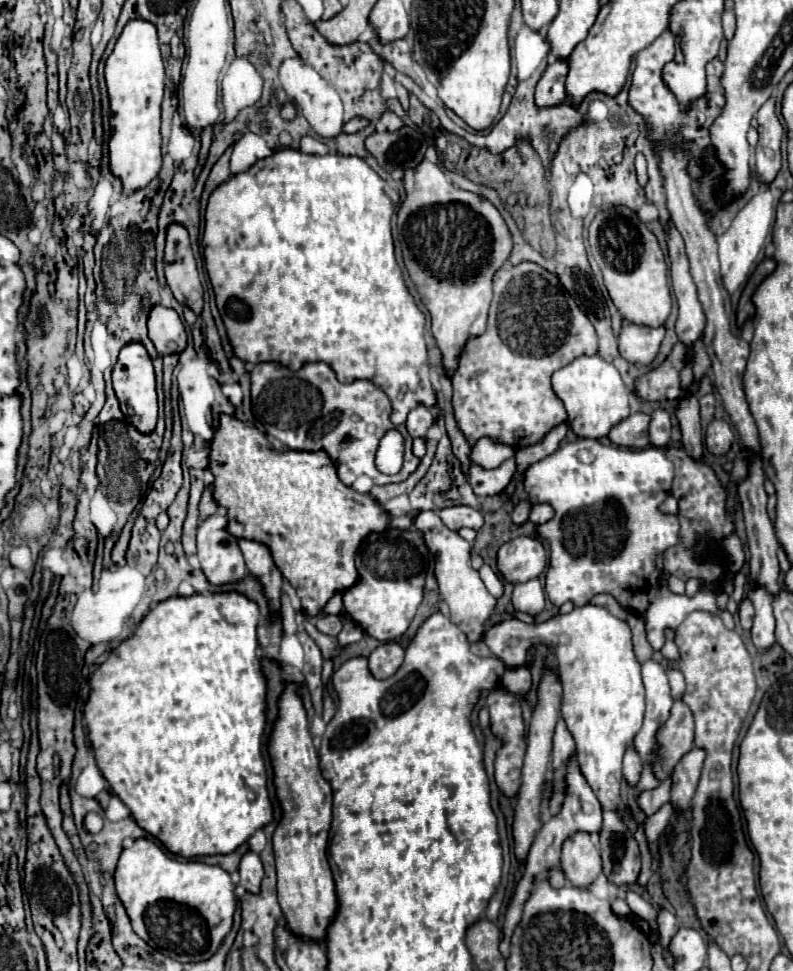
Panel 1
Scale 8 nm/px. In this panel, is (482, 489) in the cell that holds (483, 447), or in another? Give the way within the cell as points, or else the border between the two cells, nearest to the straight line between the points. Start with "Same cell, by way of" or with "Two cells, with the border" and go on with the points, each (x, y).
Two cells, with the border (471, 463), (480, 465), (480, 468), (496, 469), (498, 468), (498, 466), (501, 466), (506, 460), (509, 460), (510, 458), (514, 457)

